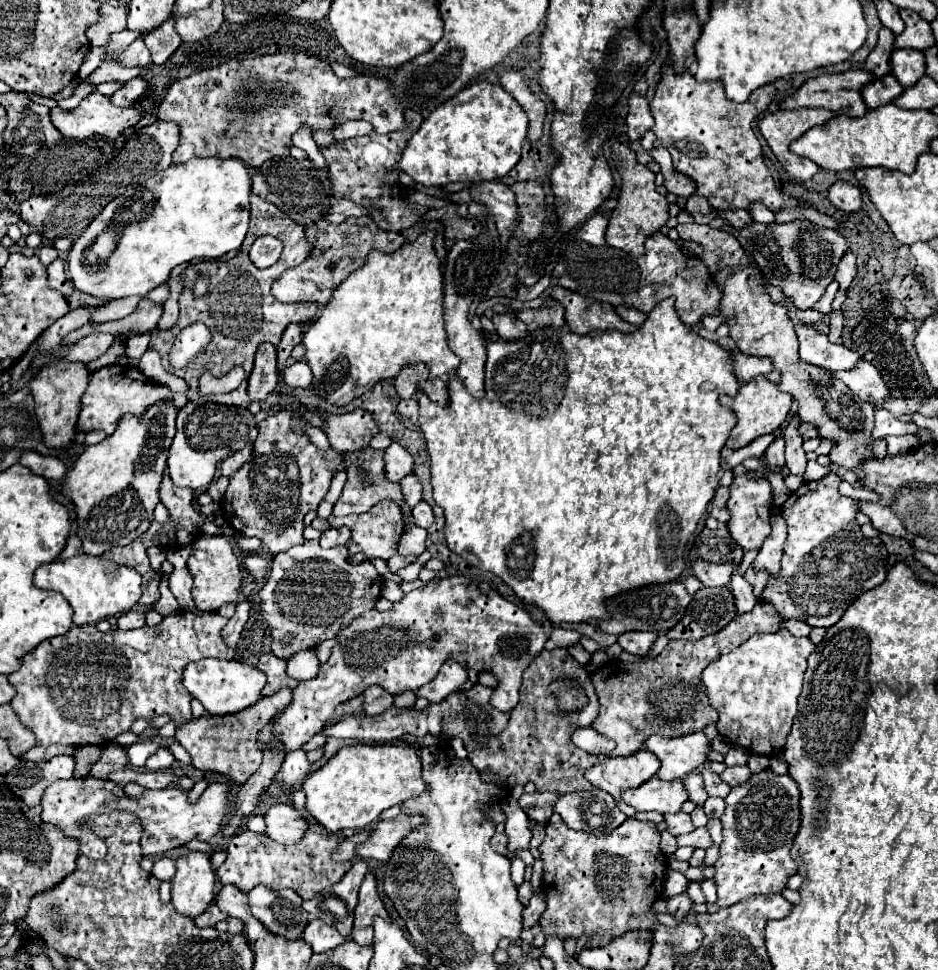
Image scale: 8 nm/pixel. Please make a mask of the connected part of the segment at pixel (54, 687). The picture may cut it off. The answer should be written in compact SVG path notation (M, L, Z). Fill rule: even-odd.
M179 610L177 614L165 616L159 626L143 626L139 630L109 630L99 632L95 626L73 626L67 634L55 636L41 642L35 650L23 656L21 668L9 674L9 682L15 688L15 698L11 700L23 726L35 732L37 746L51 744L105 744L113 742L119 734L127 732L137 718L153 720L161 714L169 714L171 720L181 726L193 718L191 714L191 694L185 690L181 678L189 662L201 658L233 660L233 650L225 646L221 638L221 628L227 618L217 612L189 612Z

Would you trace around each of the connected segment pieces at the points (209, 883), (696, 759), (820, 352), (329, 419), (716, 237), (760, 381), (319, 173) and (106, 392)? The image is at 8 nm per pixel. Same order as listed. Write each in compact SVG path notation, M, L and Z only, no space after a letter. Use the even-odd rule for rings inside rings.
M193 850L175 860L177 872L171 880L171 900L177 912L195 918L213 900L215 874L211 854Z
M691 732L679 738L663 738L659 734L653 734L645 740L643 748L653 752L661 760L657 778L681 780L707 760L705 754L709 748L709 740L703 732Z
M795 326L799 338L799 356L801 360L830 371L849 370L857 364L859 354L845 346L831 344L827 334L817 332L809 326Z
M305 408L319 414L323 420L323 432L331 440L331 448L337 452L361 450L379 432L367 410L353 410L347 414L331 414L321 408Z
M677 224L675 228L679 232L679 238L683 240L693 240L703 246L701 260L709 266L711 275L715 274L721 266L733 266L735 264L754 264L752 258L749 258L739 242L723 230L715 230L711 226L703 224Z
M757 376L751 382L743 384L735 396L721 396L721 404L731 408L737 416L737 426L731 430L731 434L727 438L727 444L725 444L727 448L735 450L735 448L741 448L741 446L753 442L755 438L763 436L763 434L769 434L769 432L777 430L785 422L785 418L789 414L789 408L793 404L793 398L791 398L791 394L781 392L777 388L777 384L769 382L769 378Z
M291 156L271 158L253 172L251 182L253 182L251 190L255 194L263 196L267 202L273 202L281 212L285 212L291 220L305 228L323 222L323 216L327 214L333 200L329 168L327 166L317 168L309 158L305 160L295 160Z
M107 366L101 370L91 372L89 378L89 386L83 394L81 400L81 414L79 414L79 432L93 432L93 430L103 430L105 434L113 434L117 420L125 414L125 412L145 412L149 404L155 404L159 400L175 400L177 406L185 406L187 396L185 394L177 394L169 392L167 386L155 384L153 380L149 380L145 374L141 374L141 378L129 378L125 372L117 372L119 366Z

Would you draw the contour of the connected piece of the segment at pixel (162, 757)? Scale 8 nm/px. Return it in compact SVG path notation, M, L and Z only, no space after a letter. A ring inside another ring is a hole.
M159 748L149 760L147 760L147 764L145 764L145 768L147 770L151 770L151 772L155 772L155 770L165 770L165 768L169 768L171 764L175 762L175 758L173 758L173 754L167 750L167 748Z

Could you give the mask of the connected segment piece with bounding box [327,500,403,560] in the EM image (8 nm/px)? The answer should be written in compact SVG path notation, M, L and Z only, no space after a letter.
M381 500L365 514L353 514L353 516L345 516L345 518L329 516L327 522L333 528L347 526L351 530L351 540L345 544L349 554L363 552L367 558L383 558L383 560L389 560L393 554L397 554L397 542L403 532L403 512L393 500Z

